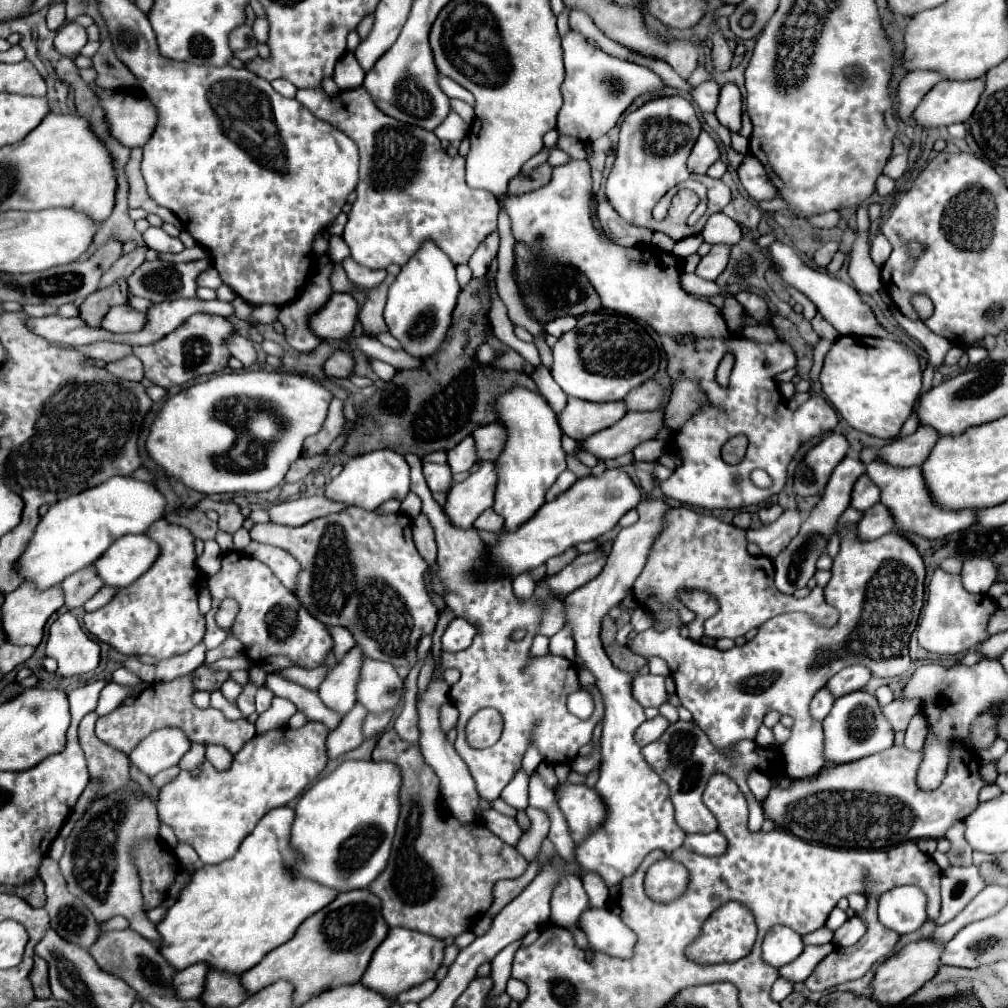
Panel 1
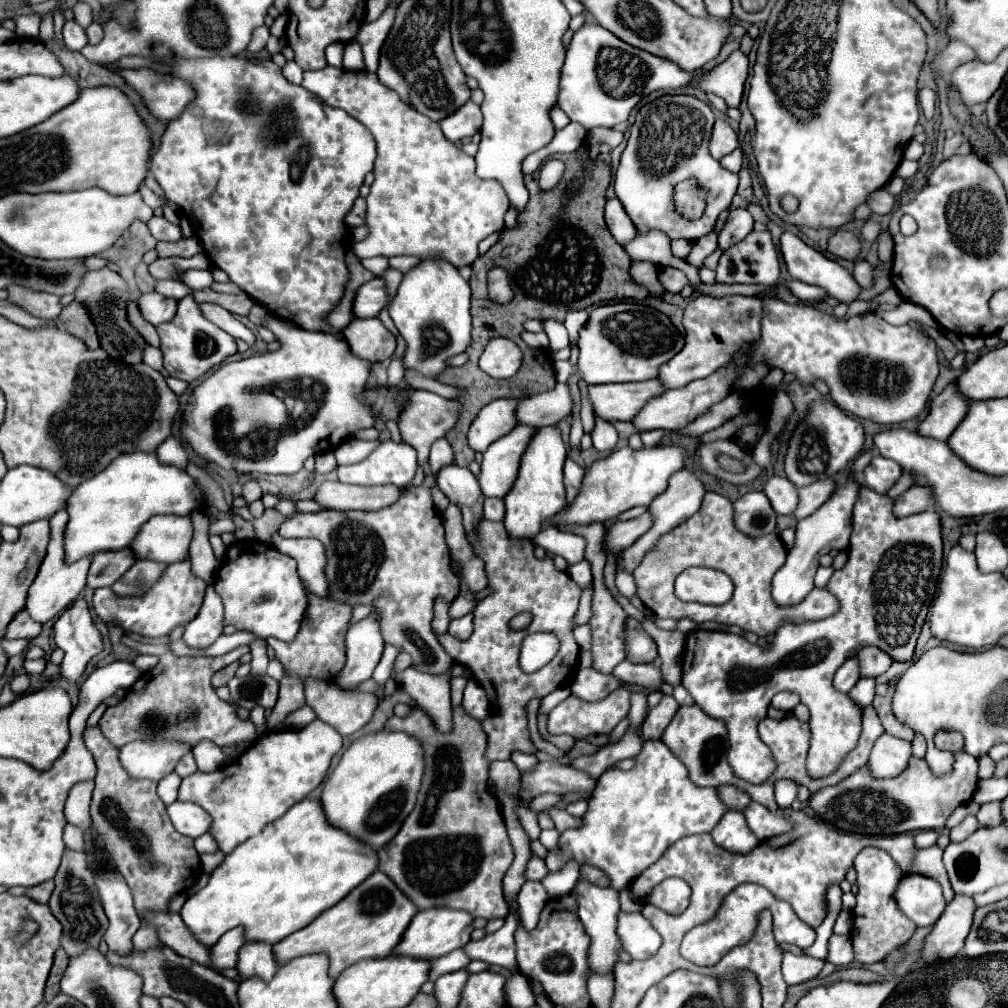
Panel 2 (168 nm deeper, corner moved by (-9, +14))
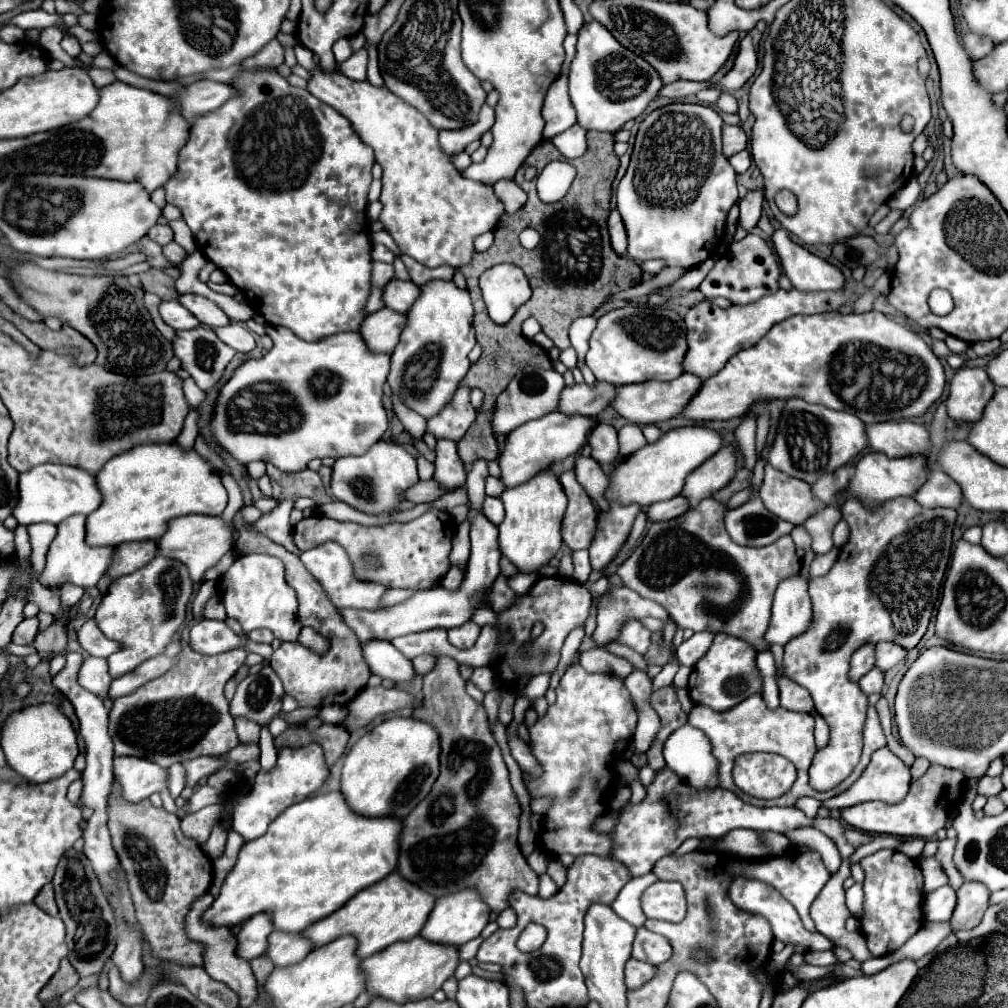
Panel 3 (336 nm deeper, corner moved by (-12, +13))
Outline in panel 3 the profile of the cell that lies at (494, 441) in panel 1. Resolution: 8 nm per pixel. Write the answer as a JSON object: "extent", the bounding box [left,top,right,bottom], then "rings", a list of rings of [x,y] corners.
{"extent":[559,381,617,417],"rings":[[[595,381],[595,385],[573,385],[565,387],[559,401],[559,411],[565,415],[587,415],[595,417],[603,409],[607,409],[617,395],[617,385],[609,385],[605,381]]]}

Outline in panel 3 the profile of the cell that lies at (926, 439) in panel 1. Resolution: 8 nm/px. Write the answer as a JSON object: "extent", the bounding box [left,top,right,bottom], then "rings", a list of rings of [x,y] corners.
{"extent":[947,367,995,423],"rings":[[[961,367],[949,385],[947,413],[951,421],[975,423],[981,419],[985,405],[991,401],[995,385],[989,381],[985,367]]]}

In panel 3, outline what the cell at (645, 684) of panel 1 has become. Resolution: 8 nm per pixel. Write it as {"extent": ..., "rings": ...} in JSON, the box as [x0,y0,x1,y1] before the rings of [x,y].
{"extent":[579,647,633,679],"rings":[[[603,647],[589,649],[589,651],[581,653],[579,655],[579,663],[589,673],[615,673],[621,679],[625,679],[633,671],[633,665],[627,659],[613,655],[607,649],[603,649]]]}

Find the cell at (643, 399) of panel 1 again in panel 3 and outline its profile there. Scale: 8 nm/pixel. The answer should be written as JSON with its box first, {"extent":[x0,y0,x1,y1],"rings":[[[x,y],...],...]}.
{"extent":[683,289,849,379],"rings":[[[779,289],[777,293],[767,295],[761,301],[755,301],[751,305],[731,305],[727,309],[719,309],[707,301],[701,301],[701,303],[693,305],[689,309],[689,313],[685,315],[687,343],[689,343],[689,351],[683,361],[685,373],[693,373],[701,379],[709,379],[709,377],[713,377],[713,373],[723,369],[721,365],[725,365],[725,361],[729,361],[729,357],[733,357],[733,353],[755,345],[761,337],[765,337],[765,333],[773,325],[777,325],[793,315],[815,315],[815,313],[823,313],[823,311],[839,311],[847,303],[847,299],[849,299],[849,293],[845,289],[819,291],[819,293],[801,293],[795,289],[791,289],[791,291]]]}

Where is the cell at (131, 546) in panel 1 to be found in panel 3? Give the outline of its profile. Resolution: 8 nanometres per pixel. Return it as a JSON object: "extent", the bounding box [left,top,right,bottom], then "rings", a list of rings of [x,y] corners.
{"extent":[157,515,235,583],"rings":[[[185,515],[185,517],[177,517],[169,523],[167,533],[157,539],[159,545],[159,555],[169,557],[169,559],[177,559],[181,563],[187,565],[189,575],[195,583],[203,581],[203,575],[207,569],[215,567],[219,563],[219,559],[233,549],[235,541],[233,541],[233,525],[223,521],[221,517],[209,517],[209,515]]]}

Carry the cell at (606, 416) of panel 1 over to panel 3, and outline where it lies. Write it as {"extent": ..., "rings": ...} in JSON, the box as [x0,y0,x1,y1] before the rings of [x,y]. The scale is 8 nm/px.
{"extent":[611,373,701,425],"rings":[[[683,373],[681,377],[667,381],[667,383],[645,381],[641,385],[621,385],[617,389],[617,397],[611,407],[631,423],[639,423],[639,425],[659,423],[659,421],[677,417],[681,413],[681,409],[685,409],[685,405],[693,399],[693,395],[697,393],[699,387],[701,387],[701,377],[697,379],[697,375],[693,375],[693,373]]]}

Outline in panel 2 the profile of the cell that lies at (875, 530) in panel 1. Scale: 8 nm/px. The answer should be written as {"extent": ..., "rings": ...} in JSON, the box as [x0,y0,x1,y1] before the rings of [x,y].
{"extent":[894,486,932,518],"rings":[[[912,486],[910,490],[906,490],[902,496],[894,500],[894,516],[898,518],[918,514],[930,508],[932,508],[930,488],[922,488],[922,486]]]}

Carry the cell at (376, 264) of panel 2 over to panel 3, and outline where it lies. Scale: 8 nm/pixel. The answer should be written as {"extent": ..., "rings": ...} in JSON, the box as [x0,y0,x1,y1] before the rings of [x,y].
{"extent":[373,245,395,263],"rings":[[[375,245],[373,247],[373,261],[385,261],[385,263],[393,263],[395,255],[385,247],[385,245]]]}

